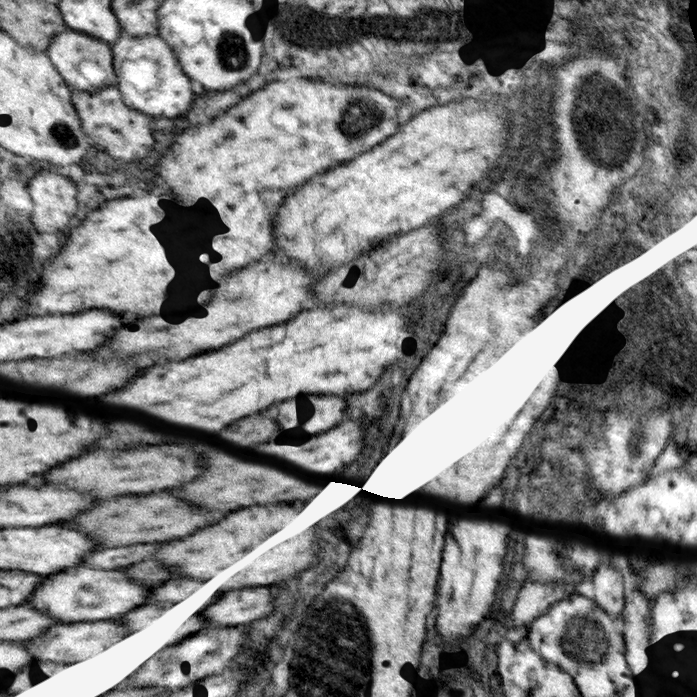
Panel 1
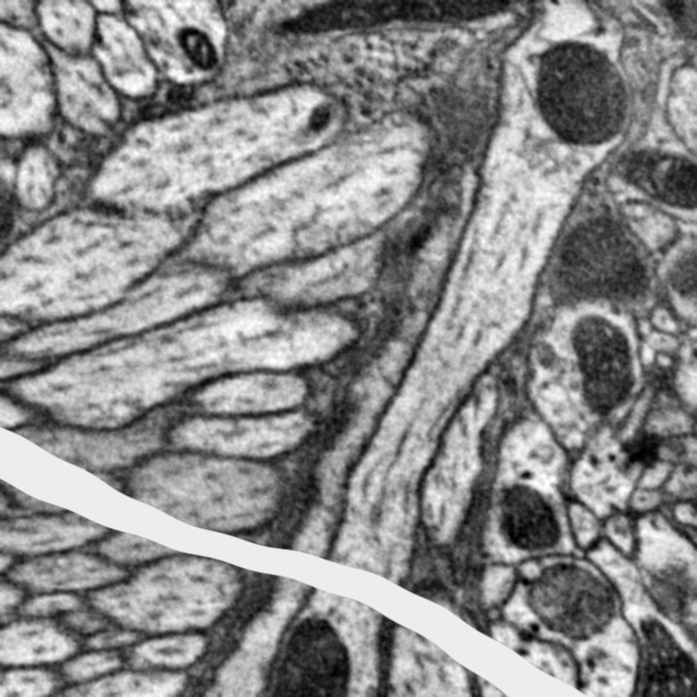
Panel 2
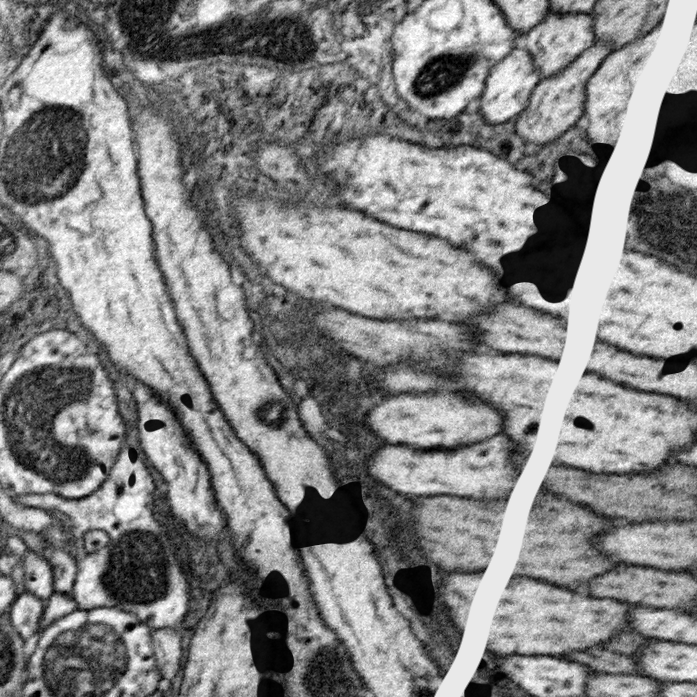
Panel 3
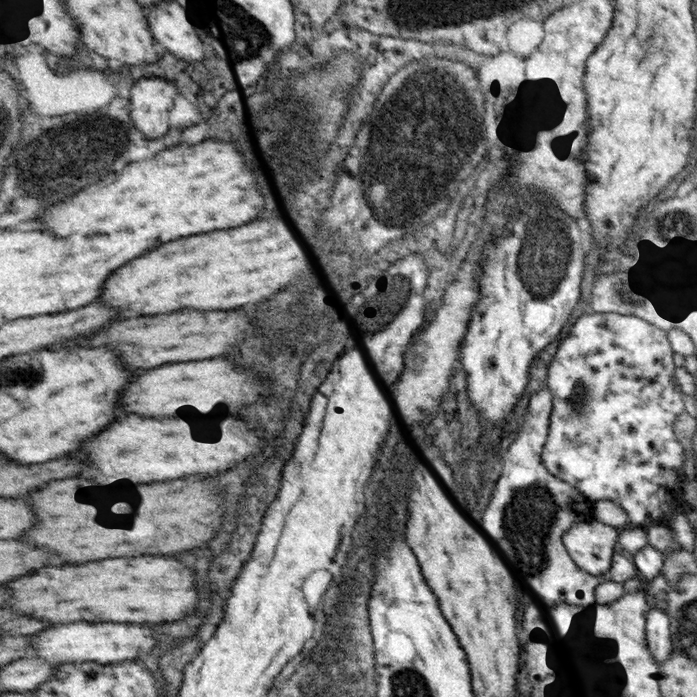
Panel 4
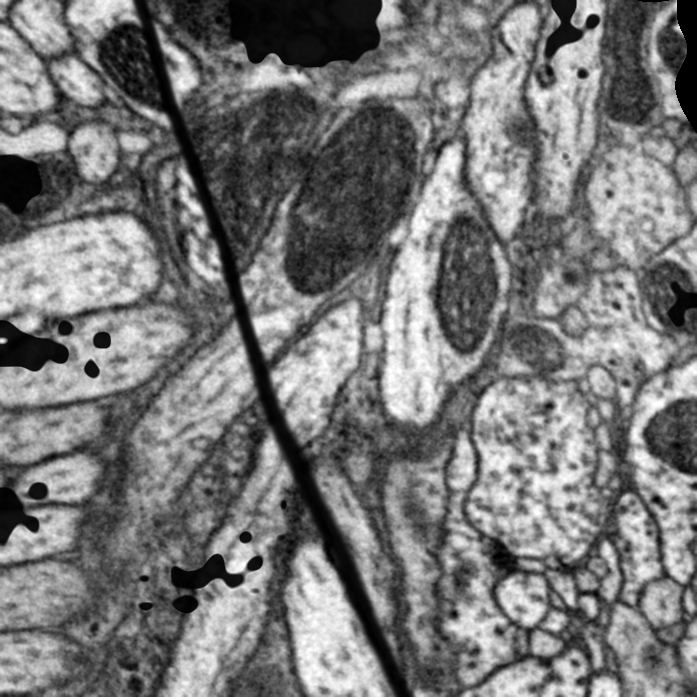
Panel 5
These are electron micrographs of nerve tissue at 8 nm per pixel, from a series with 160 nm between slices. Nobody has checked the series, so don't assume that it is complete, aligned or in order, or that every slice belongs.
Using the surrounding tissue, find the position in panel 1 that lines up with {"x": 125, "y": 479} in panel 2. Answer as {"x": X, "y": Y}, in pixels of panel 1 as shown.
{"x": 152, "y": 459}

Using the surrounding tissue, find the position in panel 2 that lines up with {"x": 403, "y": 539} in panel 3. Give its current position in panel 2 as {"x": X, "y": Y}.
{"x": 246, "y": 508}

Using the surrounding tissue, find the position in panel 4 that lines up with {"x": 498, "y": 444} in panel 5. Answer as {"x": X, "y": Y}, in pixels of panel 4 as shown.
{"x": 573, "y": 382}

